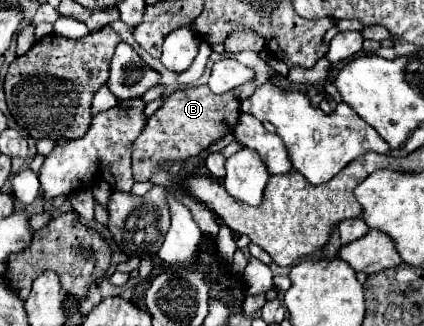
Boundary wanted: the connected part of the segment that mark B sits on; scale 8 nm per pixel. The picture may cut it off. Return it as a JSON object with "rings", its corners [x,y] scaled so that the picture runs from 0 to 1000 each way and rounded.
{"rings":[[[491,261],[472,267],[439,267],[410,279],[401,298],[387,304],[387,322],[363,347],[363,359],[349,371],[349,383],[335,396],[325,426],[316,433],[311,451],[311,528],[321,558],[344,558],[354,537],[368,525],[368,494],[373,488],[443,488],[467,475],[472,463],[491,457],[500,439],[524,426],[533,408],[547,408],[566,353],[566,316],[547,285],[533,291],[505,291]]]}

